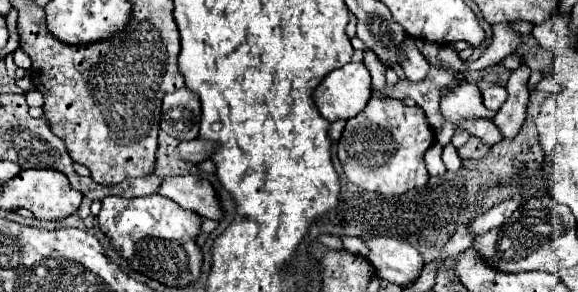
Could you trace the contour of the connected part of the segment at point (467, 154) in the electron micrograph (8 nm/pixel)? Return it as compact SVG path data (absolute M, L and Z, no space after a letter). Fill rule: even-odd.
M470 137L460 149L458 149L458 155L460 159L480 159L482 155L486 155L490 151L490 147L484 147L480 143L480 139L476 137Z

